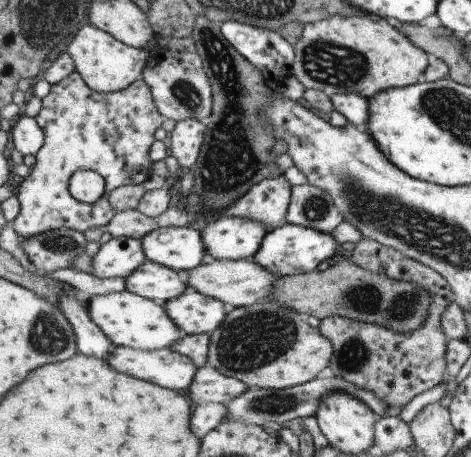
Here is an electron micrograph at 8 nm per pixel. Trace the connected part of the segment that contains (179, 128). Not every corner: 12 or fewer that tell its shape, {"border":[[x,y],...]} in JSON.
{"border":[[195,118],[176,123],[170,152],[183,168],[201,156],[208,125]]}

